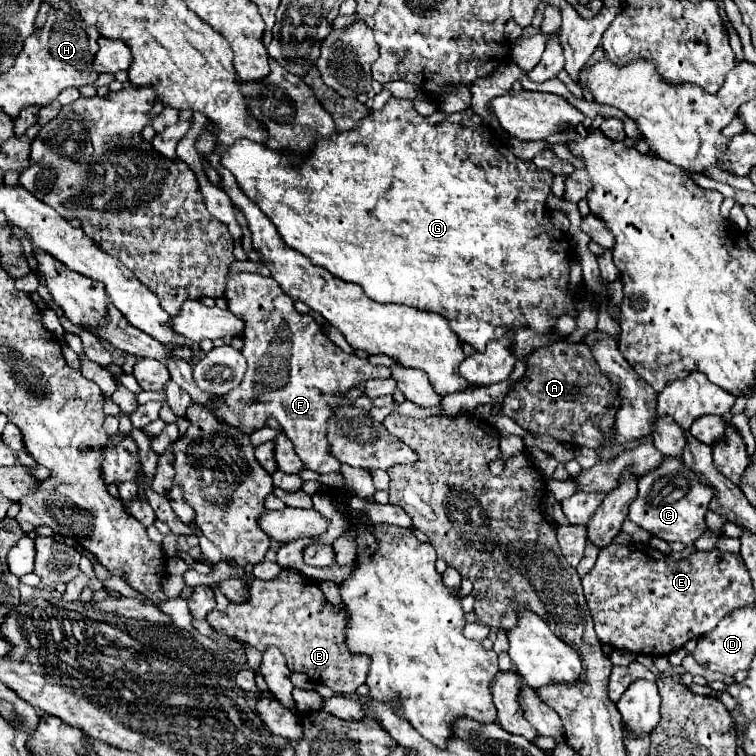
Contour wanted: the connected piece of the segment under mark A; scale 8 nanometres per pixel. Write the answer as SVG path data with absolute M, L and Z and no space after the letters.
M560 340L560 342L550 342L548 346L538 348L526 360L526 372L522 380L516 382L514 388L506 394L502 414L512 418L516 424L520 424L524 430L532 434L548 434L564 444L578 446L578 448L586 446L596 450L602 446L604 438L610 434L618 408L620 408L620 386L610 382L610 378L600 370L588 344L584 342L570 344L566 340Z

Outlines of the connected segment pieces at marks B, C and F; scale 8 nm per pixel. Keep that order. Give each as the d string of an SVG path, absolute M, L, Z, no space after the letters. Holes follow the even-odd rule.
M284 568L274 580L254 580L248 586L248 594L244 604L230 602L226 610L212 610L206 616L206 622L218 636L230 636L260 652L276 646L286 656L292 672L302 672L312 682L330 686L336 694L352 694L366 682L370 658L352 654L346 646L344 628L348 624L348 612L344 604L330 604L316 580Z
M666 458L658 470L642 476L638 480L638 496L630 504L628 518L662 540L680 540L686 544L686 548L694 548L694 540L708 530L704 514L708 510L712 492L698 482L698 476L694 476L694 472L690 474L688 470L690 468L686 468L682 460ZM690 490L692 496L688 496Z
M238 272L228 274L226 278L226 292L224 298L228 302L228 308L246 320L246 332L244 332L244 348L242 354L248 360L246 370L246 382L242 382L234 392L220 396L218 406L208 406L216 416L222 416L226 424L238 424L246 428L246 432L256 432L266 424L266 418L274 416L282 426L286 436L292 440L300 460L304 466L316 474L328 474L328 472L340 472L340 462L330 452L330 442L326 438L328 420L334 414L334 408L348 406L348 400L338 398L340 394L346 394L356 384L370 380L370 378L390 378L392 370L386 366L374 366L364 358L358 358L356 354L342 352L336 344L328 340L324 330L316 324L316 320L310 314L300 314L294 308L294 300L286 296L274 278L264 278L260 274L250 272Z

